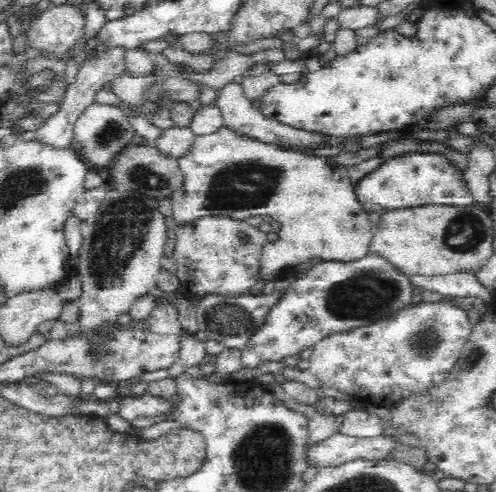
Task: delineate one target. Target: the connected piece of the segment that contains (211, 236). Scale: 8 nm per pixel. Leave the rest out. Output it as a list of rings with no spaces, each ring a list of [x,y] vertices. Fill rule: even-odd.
[[[203,216],[186,224],[176,224],[173,263],[180,285],[174,299],[198,305],[210,294],[240,298],[258,284],[259,254],[266,248],[266,233],[245,220],[226,216]],[[246,238],[246,242],[244,239]]]

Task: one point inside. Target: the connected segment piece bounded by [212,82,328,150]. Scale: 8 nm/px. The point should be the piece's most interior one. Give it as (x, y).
(237, 111)

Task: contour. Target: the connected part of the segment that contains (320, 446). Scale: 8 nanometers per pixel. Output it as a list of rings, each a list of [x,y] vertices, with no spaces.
[[[338,432],[330,438],[306,447],[305,463],[308,468],[336,468],[351,460],[389,458],[397,443],[387,436],[357,438]]]

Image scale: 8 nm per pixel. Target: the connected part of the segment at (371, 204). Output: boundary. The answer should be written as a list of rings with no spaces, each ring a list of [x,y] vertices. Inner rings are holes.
[[[411,152],[390,157],[378,168],[366,174],[354,186],[354,190],[366,212],[377,212],[380,215],[397,208],[412,208],[425,204],[450,206],[476,204],[465,184],[462,171],[438,153]]]

